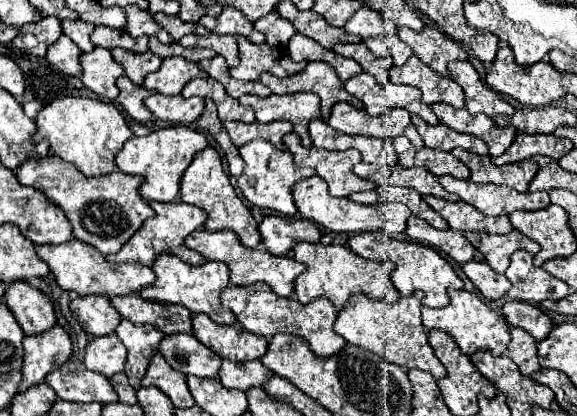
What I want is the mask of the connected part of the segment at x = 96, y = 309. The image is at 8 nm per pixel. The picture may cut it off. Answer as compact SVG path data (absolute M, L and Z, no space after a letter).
M79 296L71 300L71 312L89 336L113 334L121 322L119 312L107 296Z

